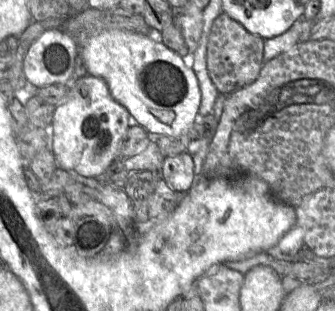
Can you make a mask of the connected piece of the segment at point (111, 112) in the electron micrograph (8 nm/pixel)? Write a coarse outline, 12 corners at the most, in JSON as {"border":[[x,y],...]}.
{"border":[[105,80],[71,81],[51,151],[70,174],[117,160],[131,115]]}

